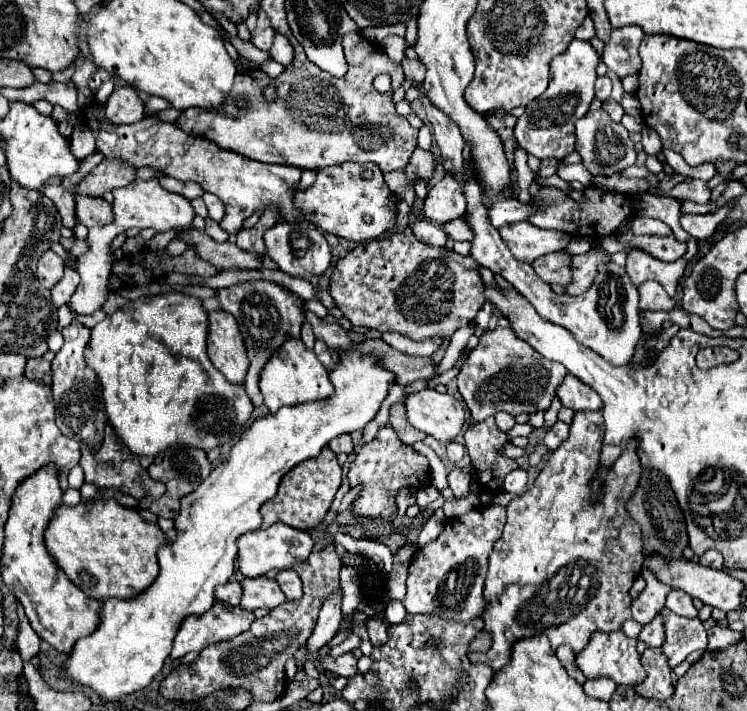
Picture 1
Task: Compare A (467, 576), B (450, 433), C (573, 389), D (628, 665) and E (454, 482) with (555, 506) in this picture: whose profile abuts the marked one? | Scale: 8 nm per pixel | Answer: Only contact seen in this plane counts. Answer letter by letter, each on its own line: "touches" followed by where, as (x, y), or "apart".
A: touches (488, 563)
B: apart
C: touches (587, 410)
D: touches (595, 632)
E: apart

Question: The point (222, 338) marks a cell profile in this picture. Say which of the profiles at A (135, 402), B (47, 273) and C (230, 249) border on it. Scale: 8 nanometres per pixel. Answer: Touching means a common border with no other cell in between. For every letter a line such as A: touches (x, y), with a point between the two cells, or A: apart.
A: touches (211, 360)
B: apart
C: apart

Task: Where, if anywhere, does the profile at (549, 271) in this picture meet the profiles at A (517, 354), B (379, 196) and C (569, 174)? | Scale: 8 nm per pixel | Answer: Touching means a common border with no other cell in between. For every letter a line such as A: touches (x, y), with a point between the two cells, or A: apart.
A: apart
B: apart
C: apart

